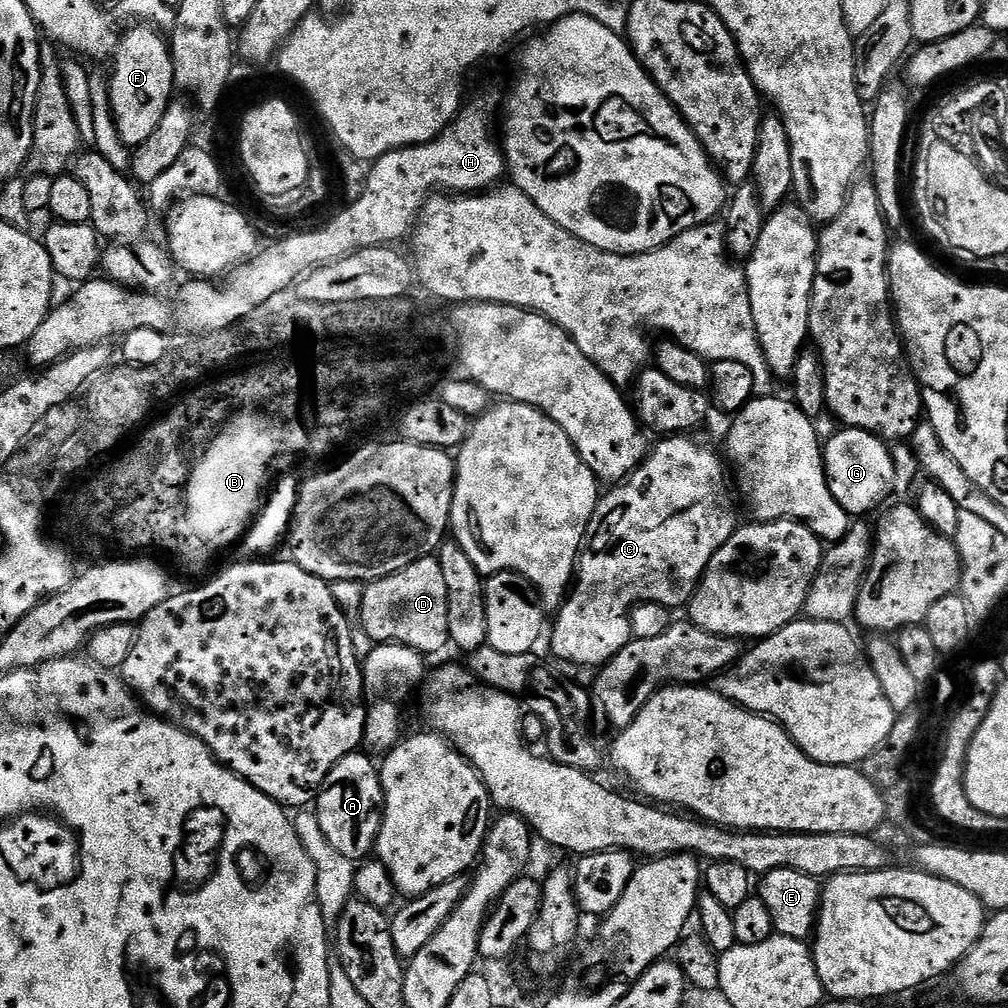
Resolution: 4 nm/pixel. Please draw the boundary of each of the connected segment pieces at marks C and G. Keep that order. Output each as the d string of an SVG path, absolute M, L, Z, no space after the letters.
M672 434L667 438L660 438L655 441L654 447L644 457L644 461L634 469L632 475L627 477L623 482L603 493L600 497L599 504L596 505L596 512L592 516L592 521L588 523L588 537L586 547L578 561L578 575L574 580L574 587L570 595L560 605L555 613L556 625L551 625L550 636L552 632L552 652L560 660L565 660L573 666L603 666L608 661L614 659L616 655L628 645L629 640L633 639L632 635L632 609L637 604L663 604L669 610L676 610L679 604L687 605L691 601L692 595L696 593L696 585L700 583L704 573L708 570L708 563L714 558L714 554L733 534L736 533L738 521L736 521L736 504L732 501L733 489L730 487L730 476L726 471L725 461L712 448L707 448L704 444L699 444L693 437L688 434Z
M844 428L837 432L823 445L824 450L824 472L827 475L827 484L834 498L839 500L839 505L849 515L860 518L862 514L874 509L880 502L884 501L893 490L898 472L896 464L886 448L887 443L879 436L861 428Z

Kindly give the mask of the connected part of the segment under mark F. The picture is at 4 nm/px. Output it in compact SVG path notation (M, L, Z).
M134 26L120 40L110 75L111 110L121 142L135 146L146 142L166 114L173 99L174 66L169 41L155 27Z

